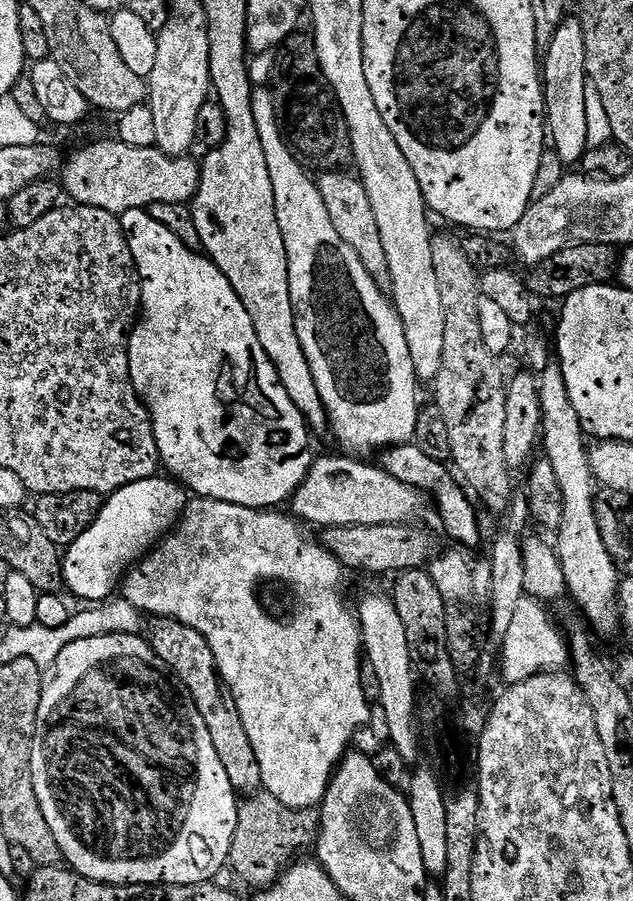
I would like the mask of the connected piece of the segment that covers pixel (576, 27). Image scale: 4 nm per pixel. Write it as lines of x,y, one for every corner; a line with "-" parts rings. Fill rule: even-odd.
565,18
542,58
544,111
550,148
562,158
565,166
579,165
589,146
586,142
586,86
590,83
586,70
586,38
579,19

